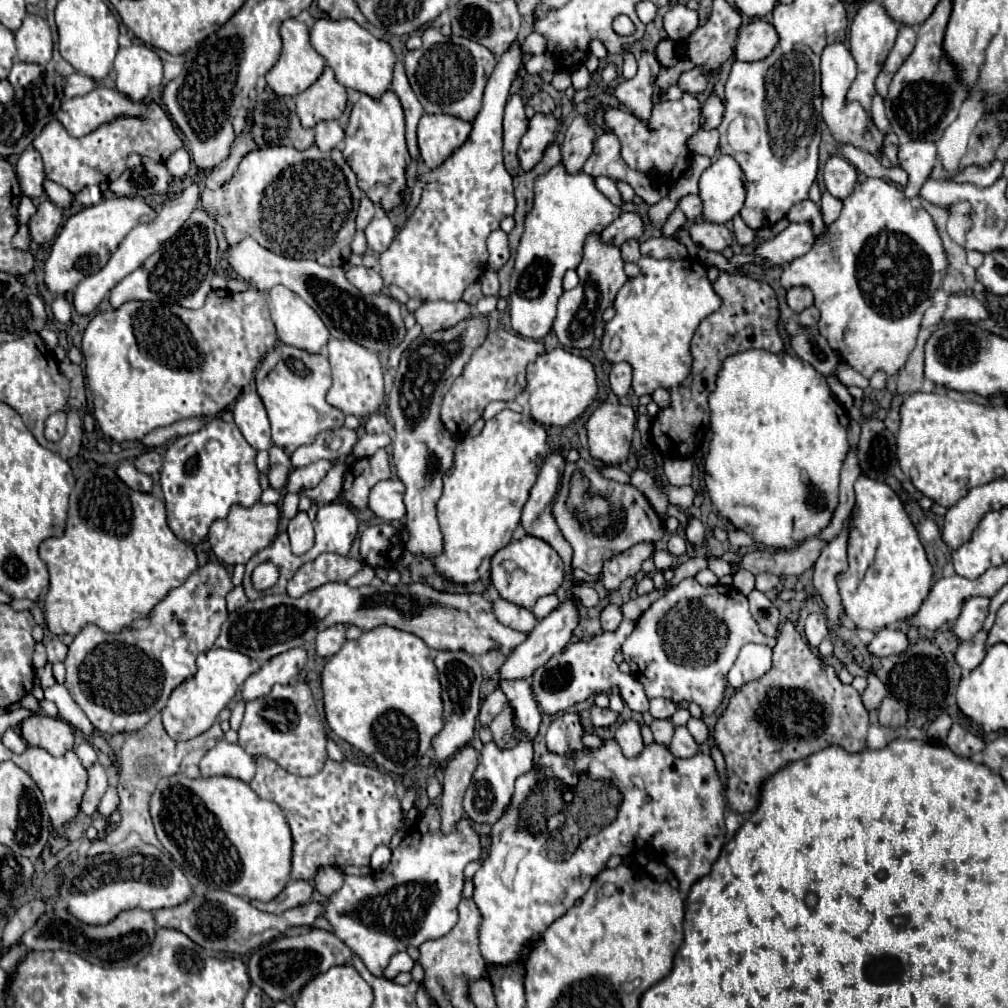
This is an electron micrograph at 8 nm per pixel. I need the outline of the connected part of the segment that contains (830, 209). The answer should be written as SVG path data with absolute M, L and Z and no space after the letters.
M828 191L822 193L822 199L820 199L820 207L822 207L822 215L824 215L824 223L832 223L838 219L840 215L840 209L842 209L842 201L836 199L834 195L830 195Z

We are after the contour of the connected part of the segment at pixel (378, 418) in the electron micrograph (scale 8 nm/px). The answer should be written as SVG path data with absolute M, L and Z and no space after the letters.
M376 413L366 419L364 429L366 429L366 433L388 433L392 429L392 423L384 413Z

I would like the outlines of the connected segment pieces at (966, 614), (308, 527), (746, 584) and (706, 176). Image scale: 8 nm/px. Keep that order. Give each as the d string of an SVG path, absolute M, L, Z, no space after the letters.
M972 597L964 603L960 617L954 621L952 625L952 633L960 639L960 641L968 641L972 639L984 625L988 613L988 599L986 597Z
M298 513L294 519L290 520L288 537L290 537L292 553L296 555L306 553L314 545L314 529L306 513Z
M740 567L740 571L736 571L734 575L734 583L744 595L748 595L754 589L754 575L750 571L744 571L744 567Z
M720 155L700 177L700 199L704 203L702 219L710 223L728 223L744 205L746 189L740 165L730 155Z

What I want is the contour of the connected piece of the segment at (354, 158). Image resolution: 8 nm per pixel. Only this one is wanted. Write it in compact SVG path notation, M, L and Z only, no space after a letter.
M386 91L380 99L360 95L360 101L352 107L350 121L344 139L344 159L358 177L358 187L382 209L394 209L402 203L402 191L406 189L406 157L410 159L404 139L404 111L394 91Z

